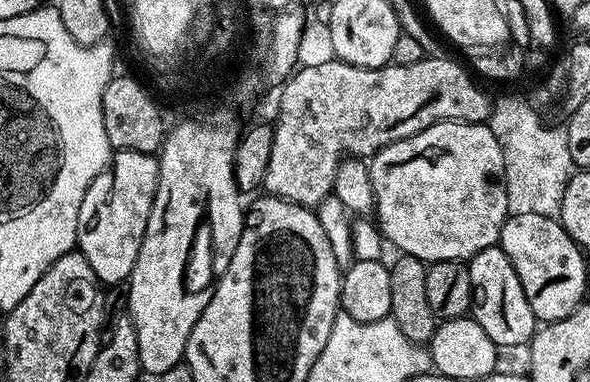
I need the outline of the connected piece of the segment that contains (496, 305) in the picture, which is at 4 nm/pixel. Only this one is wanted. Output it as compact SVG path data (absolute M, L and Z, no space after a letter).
M493 244L485 247L485 251L477 251L477 255L466 262L466 267L473 287L470 316L481 327L481 331L493 339L496 347L526 346L535 335L537 322L533 307L529 307L529 299L525 299L521 279L517 279L517 271L513 271L509 263L509 255L505 255L498 244Z

